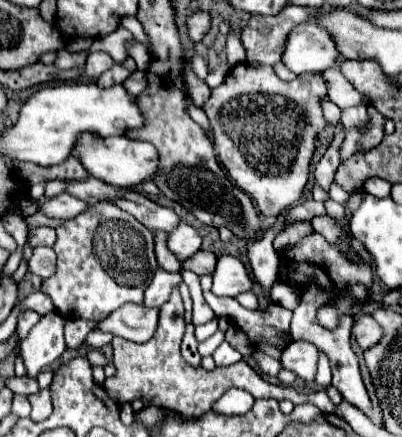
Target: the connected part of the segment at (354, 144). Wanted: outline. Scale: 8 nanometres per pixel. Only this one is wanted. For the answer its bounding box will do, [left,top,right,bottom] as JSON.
[340,106,386,160]

